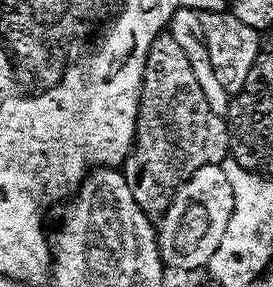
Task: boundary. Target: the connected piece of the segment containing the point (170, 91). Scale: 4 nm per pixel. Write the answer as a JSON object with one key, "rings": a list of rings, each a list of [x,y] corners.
{"rings":[[[162,33],[155,37],[149,50],[145,66],[145,82],[141,84],[141,106],[137,109],[137,138],[133,150],[123,164],[123,174],[139,209],[143,209],[150,217],[164,215],[173,194],[182,187],[195,169],[203,165],[222,163],[229,155],[228,122],[211,105],[207,105],[207,97],[203,97],[203,89],[199,89],[199,81],[195,81],[195,73],[191,69],[191,61],[187,61],[187,53],[176,43],[175,37]]]}

